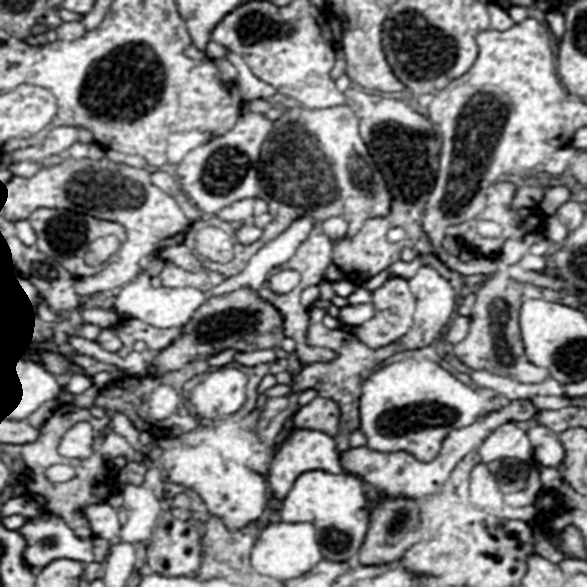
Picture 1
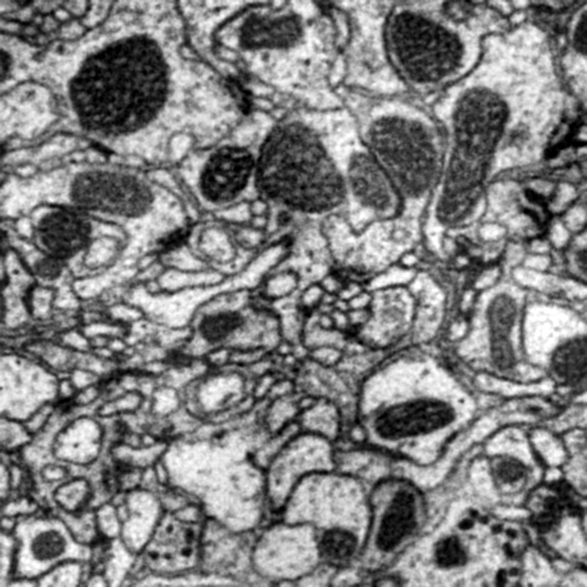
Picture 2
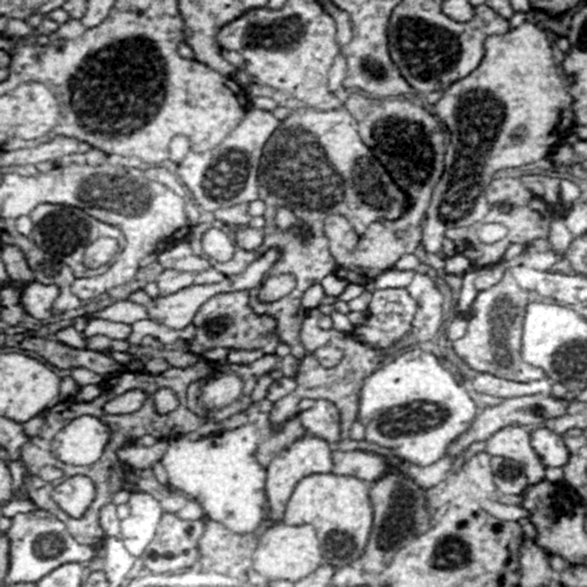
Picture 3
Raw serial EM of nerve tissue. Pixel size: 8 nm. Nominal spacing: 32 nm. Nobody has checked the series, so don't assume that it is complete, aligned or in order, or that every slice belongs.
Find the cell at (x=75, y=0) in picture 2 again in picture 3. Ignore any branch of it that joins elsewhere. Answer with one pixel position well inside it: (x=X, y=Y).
(x=77, y=6)

